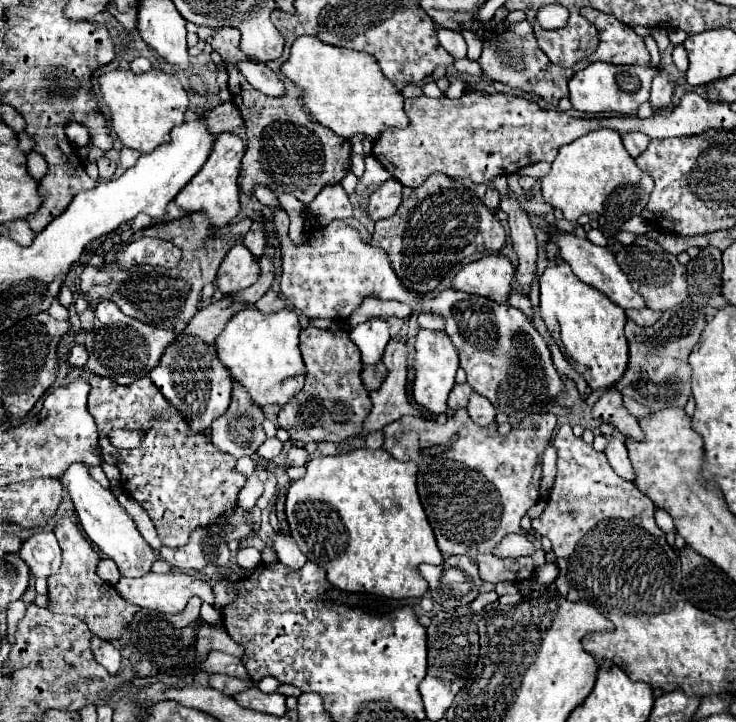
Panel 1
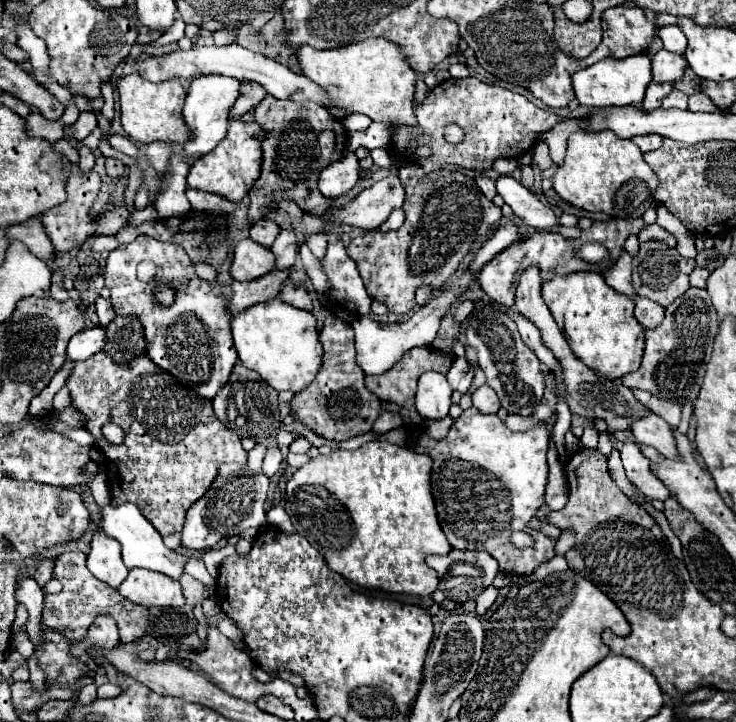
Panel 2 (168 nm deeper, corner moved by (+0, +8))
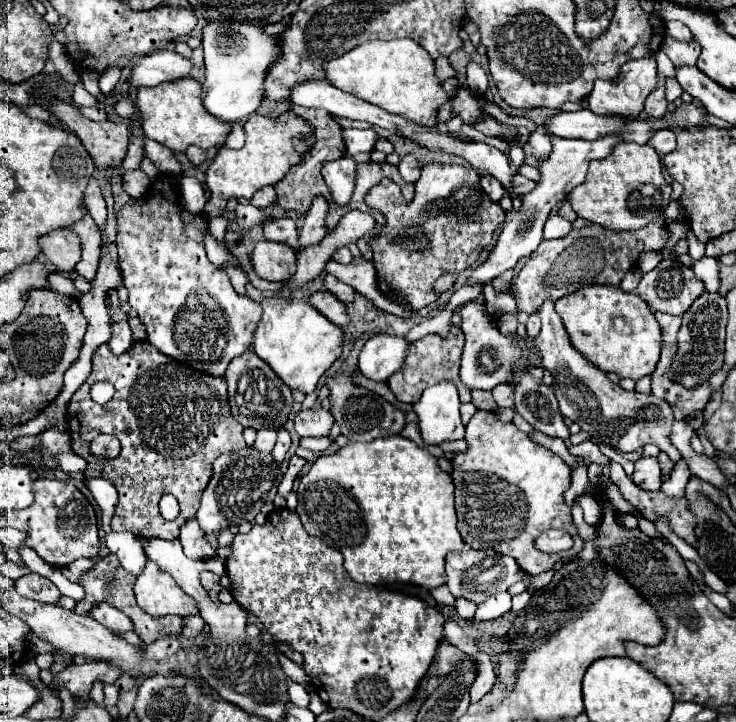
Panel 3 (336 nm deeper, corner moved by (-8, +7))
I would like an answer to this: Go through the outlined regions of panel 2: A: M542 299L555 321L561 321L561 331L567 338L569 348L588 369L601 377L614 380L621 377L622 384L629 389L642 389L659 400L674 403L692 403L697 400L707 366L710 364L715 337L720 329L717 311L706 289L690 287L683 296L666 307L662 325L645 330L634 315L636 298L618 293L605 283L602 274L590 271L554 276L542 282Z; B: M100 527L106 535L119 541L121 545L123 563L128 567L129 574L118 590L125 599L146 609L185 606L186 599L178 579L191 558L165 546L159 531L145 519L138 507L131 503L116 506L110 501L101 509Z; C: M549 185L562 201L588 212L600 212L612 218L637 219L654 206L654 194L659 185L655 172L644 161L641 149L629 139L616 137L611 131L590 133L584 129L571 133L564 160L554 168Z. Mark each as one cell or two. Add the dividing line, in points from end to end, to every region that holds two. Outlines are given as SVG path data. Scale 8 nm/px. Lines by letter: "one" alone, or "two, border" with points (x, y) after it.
A: two, border (646, 330), (644, 332), (645, 344), (640, 364), (636, 369), (621, 378)
B: two, border (129, 570), (133, 567), (143, 567), (156, 570), (177, 580)
C: one

